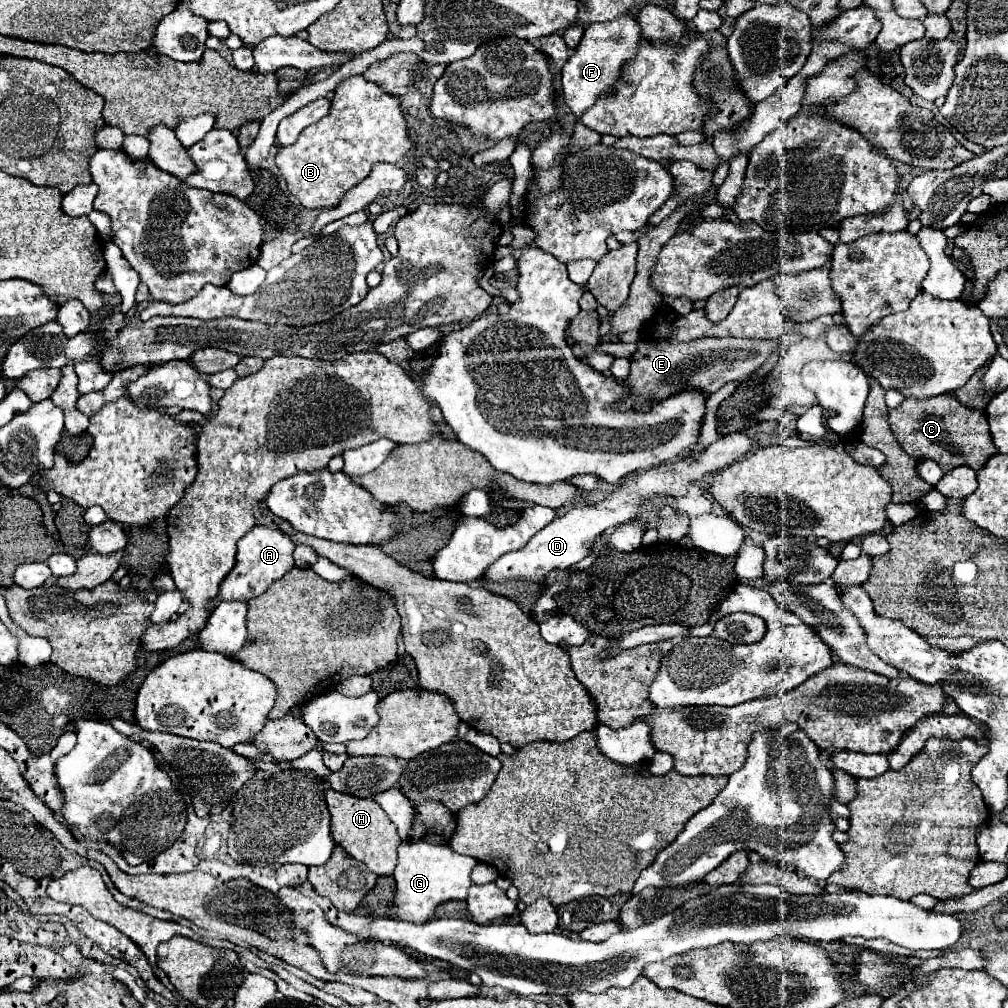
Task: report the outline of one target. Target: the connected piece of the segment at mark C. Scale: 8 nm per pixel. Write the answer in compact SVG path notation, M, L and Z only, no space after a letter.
M937 395L935 399L905 399L899 407L889 411L889 425L903 451L913 459L933 459L939 463L943 473L955 467L969 465L981 471L983 465L999 453L989 435L987 415L963 407L949 395Z

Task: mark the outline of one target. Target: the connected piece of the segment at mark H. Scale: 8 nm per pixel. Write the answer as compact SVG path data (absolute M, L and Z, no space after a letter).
M325 789L325 801L331 813L331 833L333 839L347 855L365 863L375 875L393 875L397 863L397 847L401 843L397 827L389 821L385 811L373 799L359 799L347 793Z

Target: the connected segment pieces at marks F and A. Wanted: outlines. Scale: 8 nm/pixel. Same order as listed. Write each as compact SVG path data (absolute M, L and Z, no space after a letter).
M623 13L607 23L593 23L585 29L579 47L575 49L575 53L569 57L569 61L561 71L563 97L575 117L583 115L585 109L589 109L603 91L611 89L621 67L631 59L631 55L635 55L639 39L641 39L641 27L629 13Z
M253 527L245 537L239 539L237 543L237 563L233 567L233 571L225 577L225 581L221 583L217 601L211 603L211 609L219 605L219 601L249 601L257 595L261 595L263 591L267 591L267 587L281 579L291 567L293 567L293 541L277 531L277 529L269 529L269 527Z

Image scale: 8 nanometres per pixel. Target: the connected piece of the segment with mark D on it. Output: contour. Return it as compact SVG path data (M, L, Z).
M729 433L729 435L723 435L719 441L715 441L713 445L707 445L703 451L699 451L701 453L699 457L695 457L691 451L689 455L685 455L677 461L663 463L659 467L635 473L633 477L623 481L607 499L593 503L593 505L579 505L579 507L567 511L565 515L555 517L555 521L549 523L543 531L539 531L539 535L535 535L523 549L511 551L511 553L503 555L499 561L495 561L493 565L489 565L489 569L485 571L485 577L491 581L507 581L507 579L539 581L551 569L573 567L589 555L591 541L595 541L603 531L607 531L609 527L619 527L619 525L633 521L639 515L643 501L649 501L653 497L683 497L683 495L687 495L687 487L691 483L701 481L705 475L717 473L717 471L729 467L731 463L743 459L747 455L747 451L751 451L751 447L753 447L753 443L751 443L749 435Z

